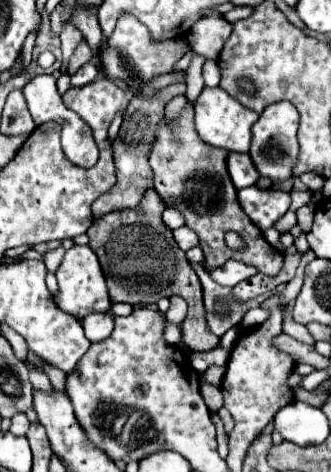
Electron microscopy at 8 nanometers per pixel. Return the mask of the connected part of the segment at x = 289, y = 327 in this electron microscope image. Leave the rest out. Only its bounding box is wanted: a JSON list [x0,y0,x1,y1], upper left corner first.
[283,315,315,344]

